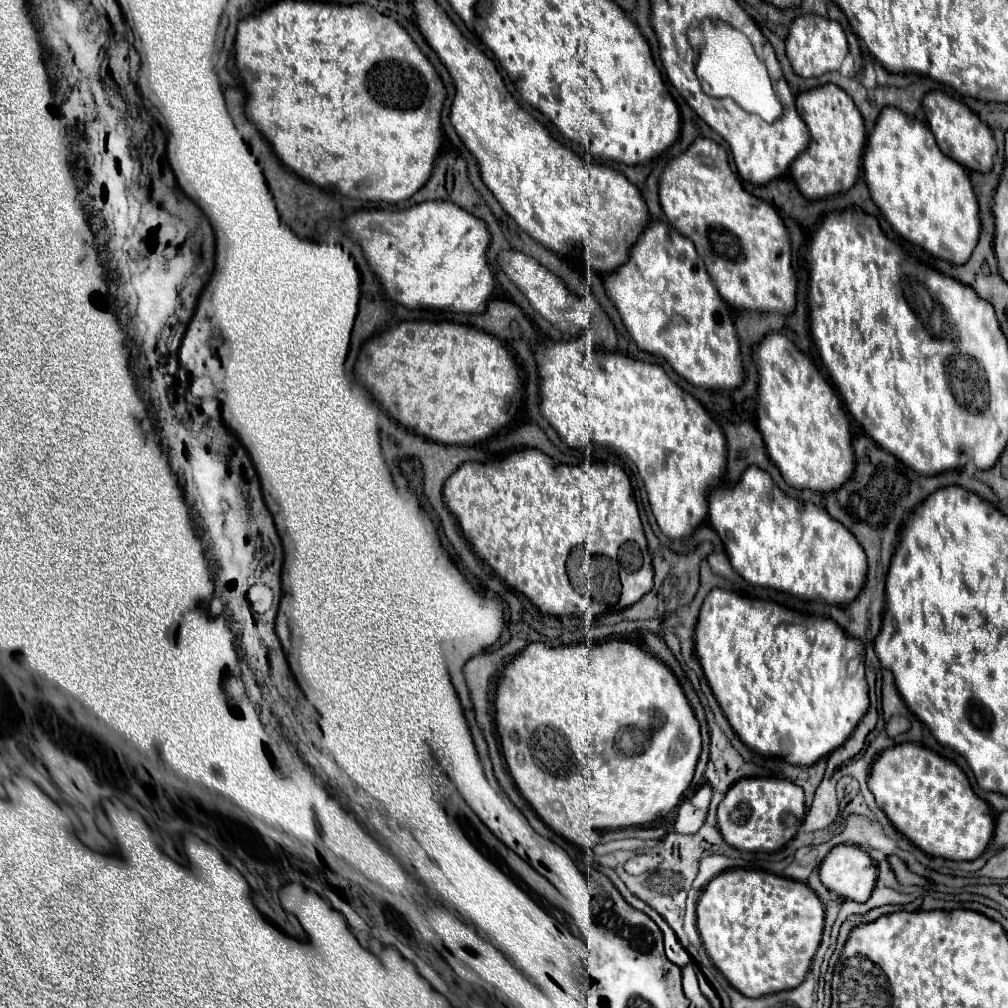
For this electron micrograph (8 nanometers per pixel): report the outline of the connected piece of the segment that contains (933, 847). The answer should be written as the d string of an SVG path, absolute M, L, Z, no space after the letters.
M901 743L883 751L871 767L869 789L875 795L877 805L885 811L889 821L921 851L933 857L943 857L951 861L973 861L977 859L991 841L995 829L995 817L991 807L973 793L967 775L949 759L921 747L917 743Z

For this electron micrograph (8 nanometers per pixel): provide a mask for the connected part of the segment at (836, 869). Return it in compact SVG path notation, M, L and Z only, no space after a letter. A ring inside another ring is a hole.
M837 845L823 859L819 869L821 883L843 899L863 903L871 897L877 881L873 859L857 845Z

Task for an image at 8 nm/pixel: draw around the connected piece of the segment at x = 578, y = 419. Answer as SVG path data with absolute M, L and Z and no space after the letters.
M583 337L575 341L545 339L537 347L537 365L541 375L541 413L555 427L569 447L583 447L589 441L623 451L639 469L645 483L653 515L659 529L669 539L689 539L707 519L707 487L719 487L727 467L727 441L719 423L709 417L703 405L683 391L661 365L647 363L618 351L595 351Z

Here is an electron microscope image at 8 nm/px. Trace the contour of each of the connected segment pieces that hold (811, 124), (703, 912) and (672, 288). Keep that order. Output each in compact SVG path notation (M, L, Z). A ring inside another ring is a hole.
M823 85L797 97L797 111L811 133L809 147L793 161L791 177L805 199L823 199L849 191L861 173L867 131L853 99L837 85Z
M729 869L717 875L697 903L697 929L707 955L747 997L795 989L805 979L823 933L823 903L807 883L767 871Z
M653 219L629 251L629 261L603 281L639 349L667 359L697 387L731 391L743 385L745 365L733 311L717 293L693 243L671 225Z

